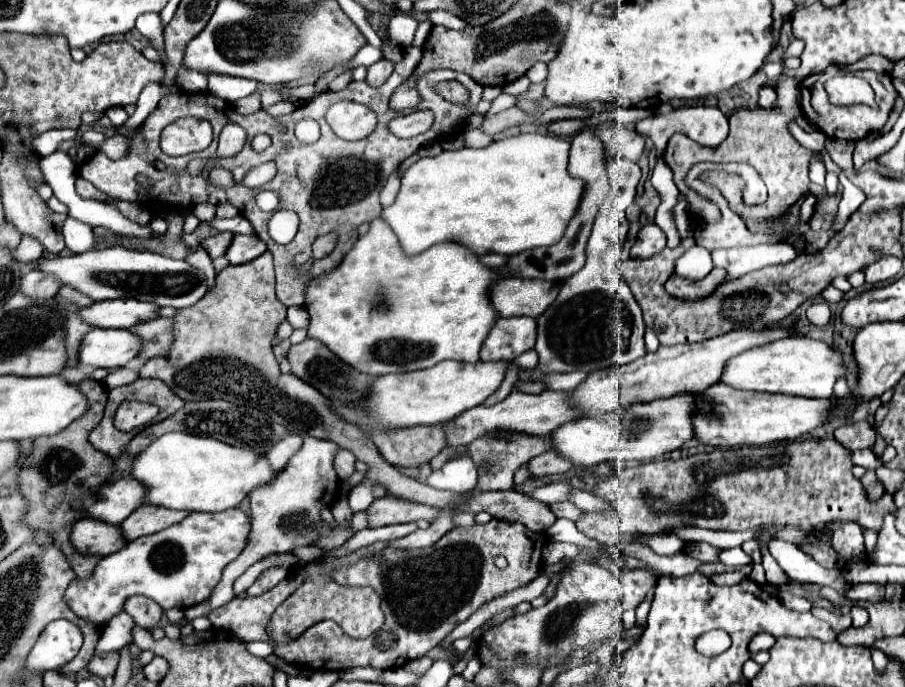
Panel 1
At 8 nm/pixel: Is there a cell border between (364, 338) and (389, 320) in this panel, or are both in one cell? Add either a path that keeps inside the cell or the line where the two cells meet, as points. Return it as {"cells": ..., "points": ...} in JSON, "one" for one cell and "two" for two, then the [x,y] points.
{"cells":"one","points":[[376,326]]}

